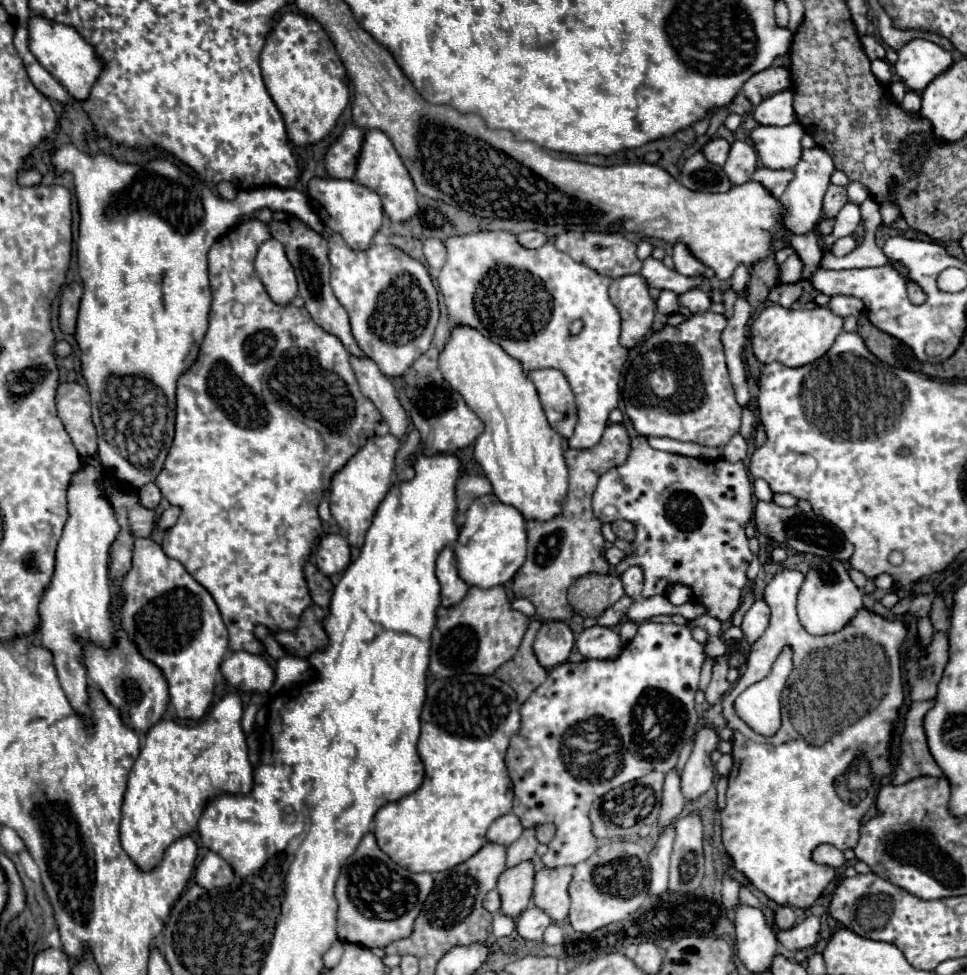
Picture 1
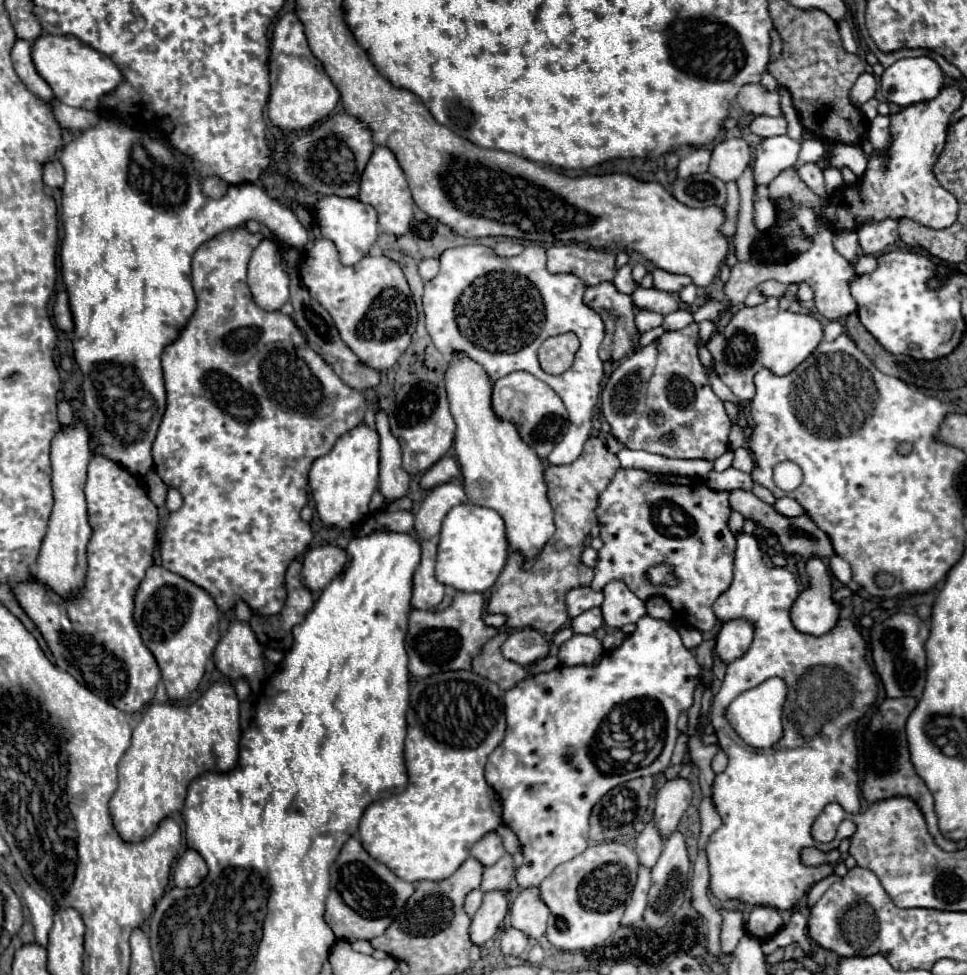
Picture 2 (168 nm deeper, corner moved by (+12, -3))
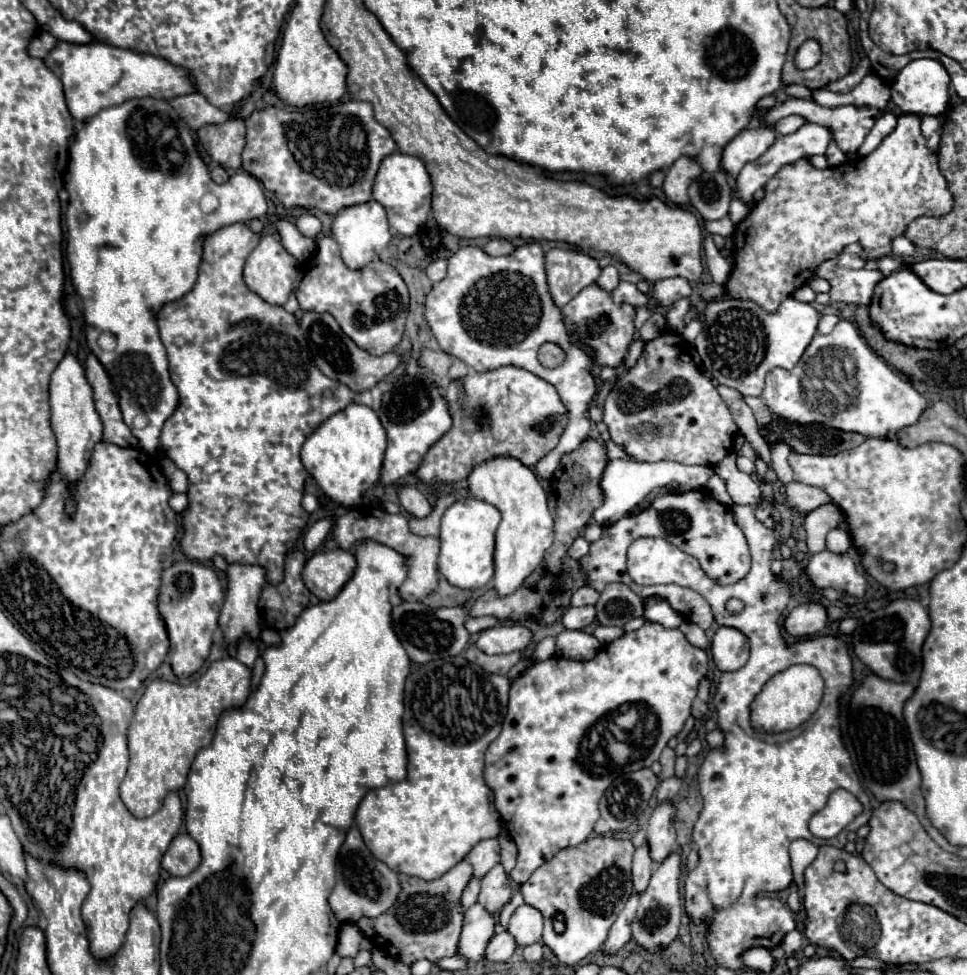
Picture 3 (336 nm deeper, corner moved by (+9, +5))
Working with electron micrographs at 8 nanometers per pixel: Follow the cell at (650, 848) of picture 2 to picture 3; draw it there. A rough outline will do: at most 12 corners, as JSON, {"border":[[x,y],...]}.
{"border":[[643,843],[633,855],[633,893],[647,889],[653,861]]}

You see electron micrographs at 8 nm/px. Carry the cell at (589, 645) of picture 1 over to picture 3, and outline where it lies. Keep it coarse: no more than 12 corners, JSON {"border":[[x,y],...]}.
{"border":[[585,631],[557,635],[557,655],[589,661],[599,641]]}

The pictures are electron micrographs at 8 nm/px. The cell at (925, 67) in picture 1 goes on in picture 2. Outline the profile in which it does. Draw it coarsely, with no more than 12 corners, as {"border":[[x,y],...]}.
{"border":[[926,55],[884,69],[882,95],[900,107],[934,99],[944,85]]}

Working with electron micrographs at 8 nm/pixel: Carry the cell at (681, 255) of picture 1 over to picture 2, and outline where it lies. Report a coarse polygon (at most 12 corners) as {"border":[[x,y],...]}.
{"border":[[654,269],[654,287],[680,293],[692,279]]}

